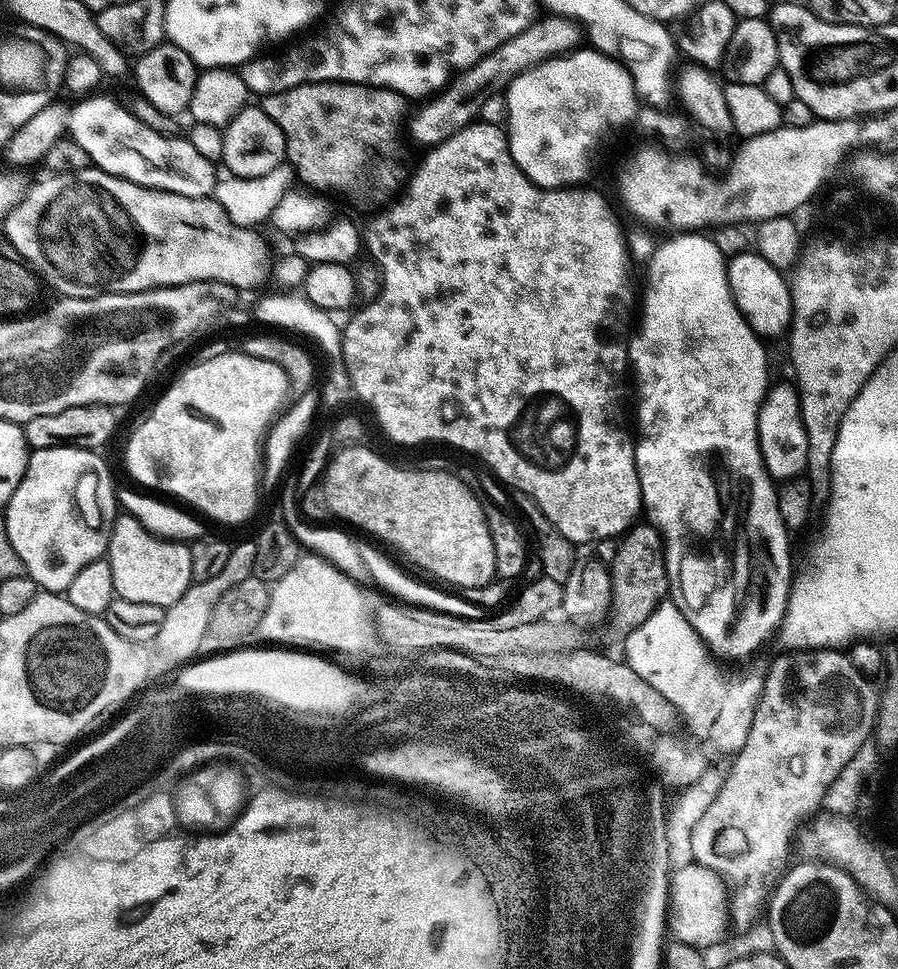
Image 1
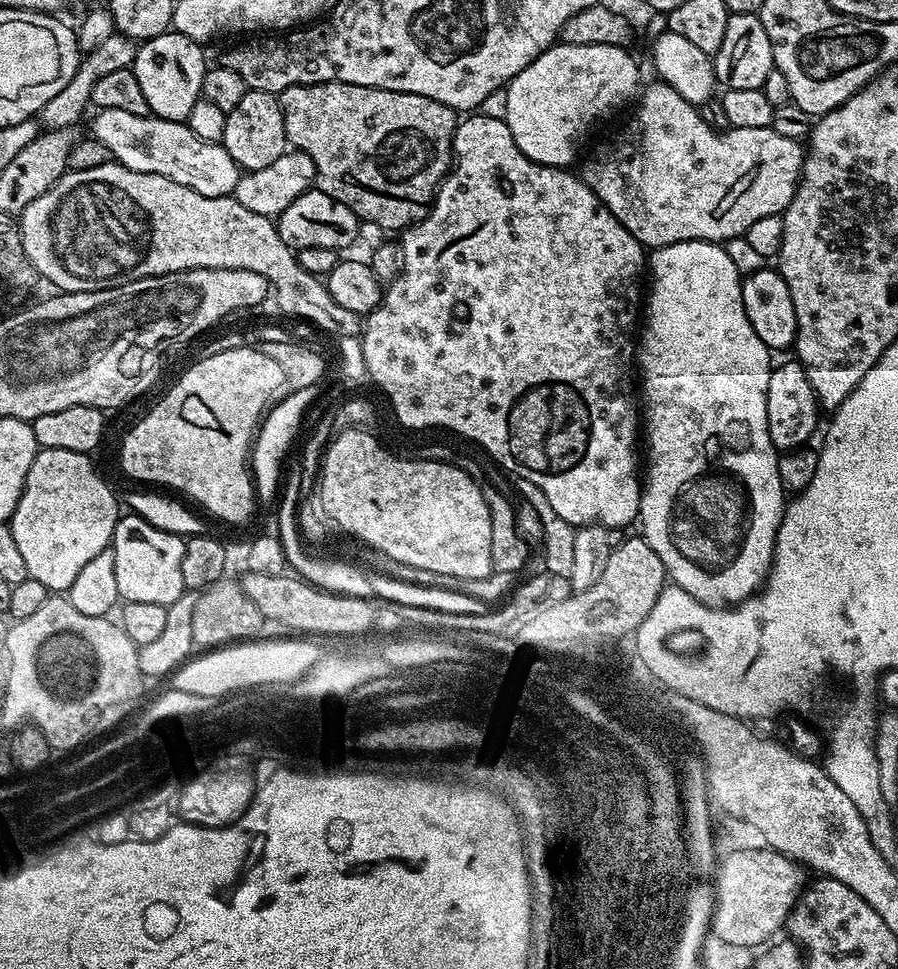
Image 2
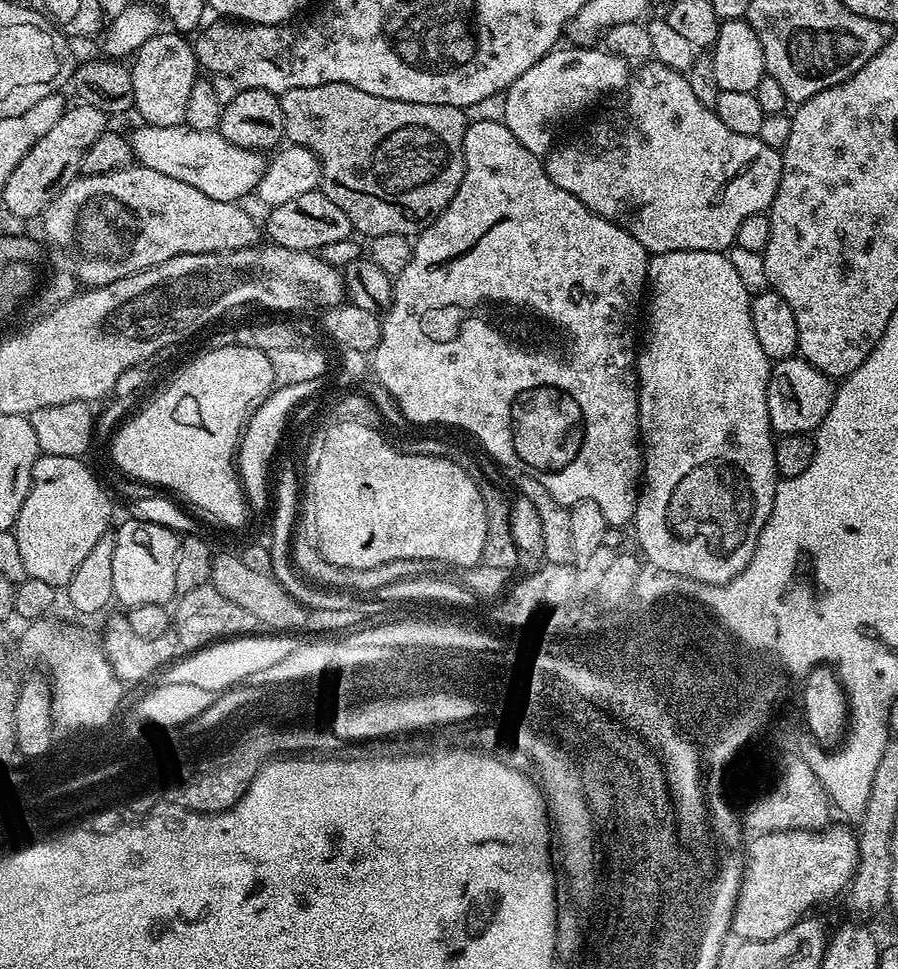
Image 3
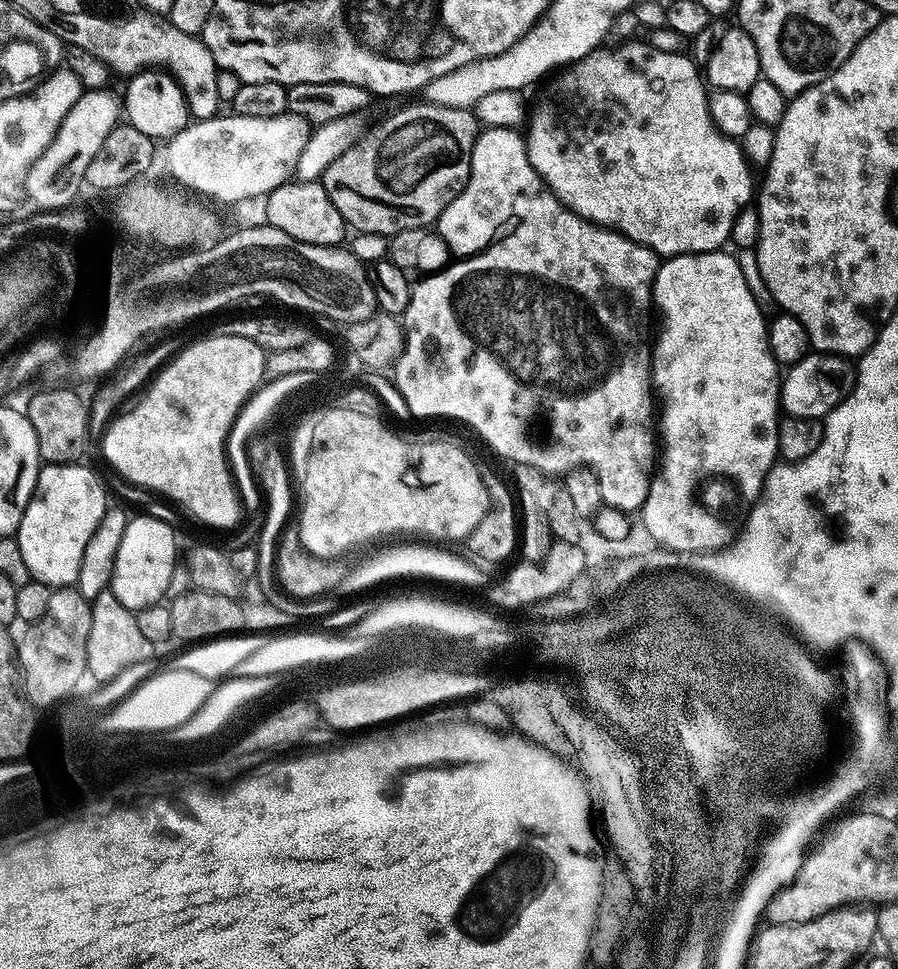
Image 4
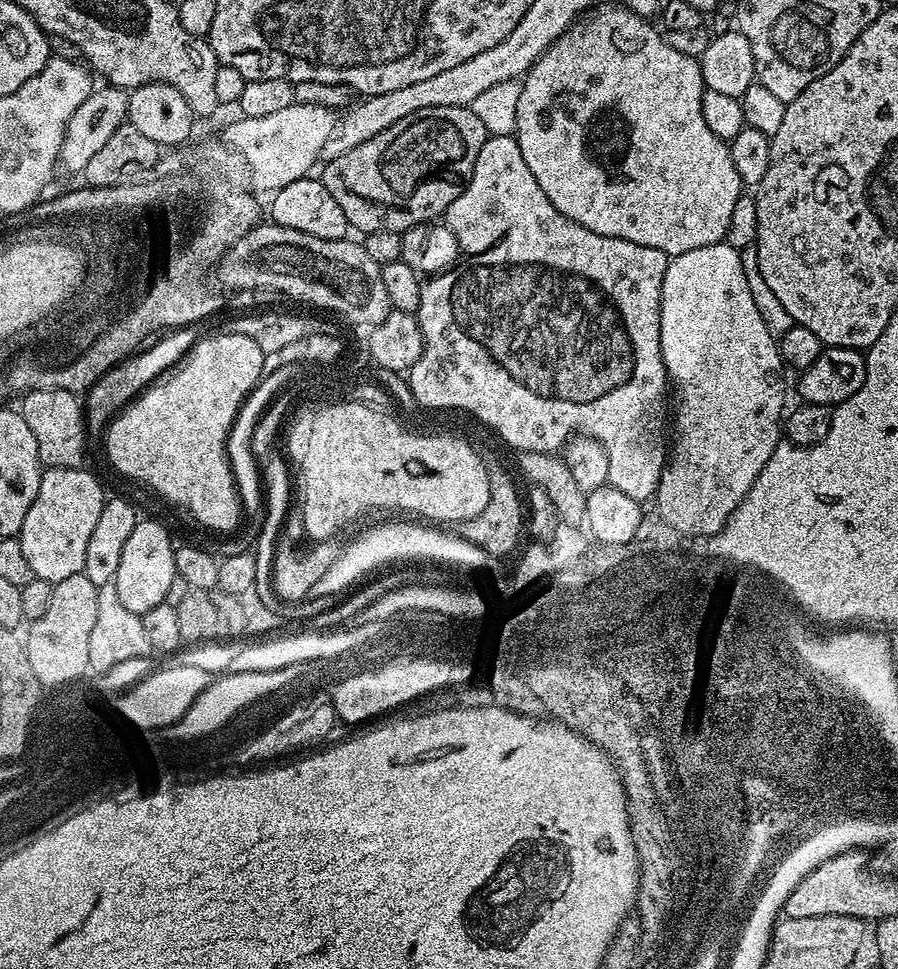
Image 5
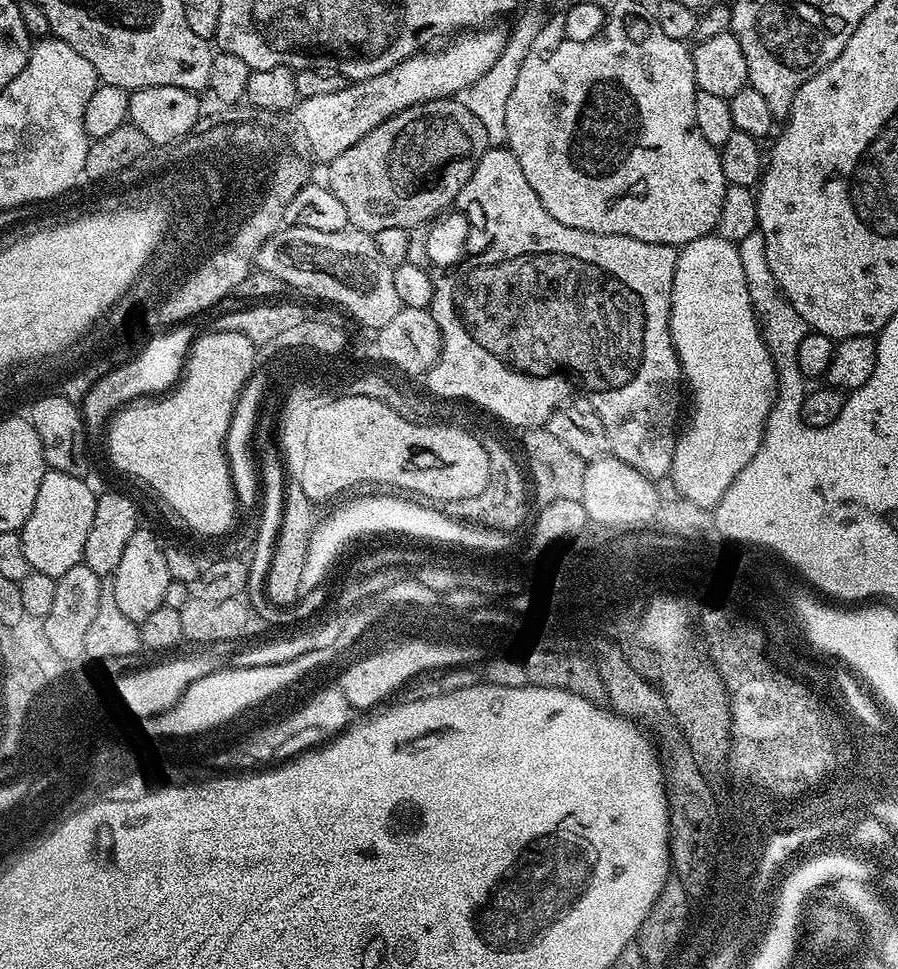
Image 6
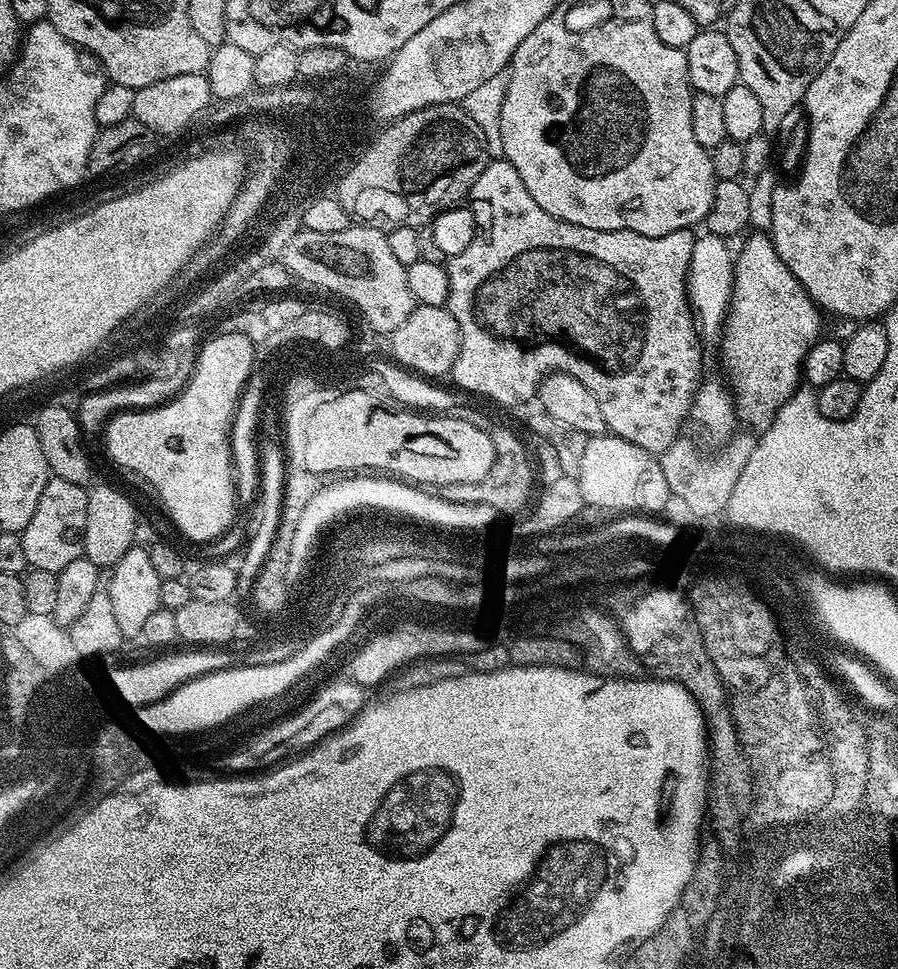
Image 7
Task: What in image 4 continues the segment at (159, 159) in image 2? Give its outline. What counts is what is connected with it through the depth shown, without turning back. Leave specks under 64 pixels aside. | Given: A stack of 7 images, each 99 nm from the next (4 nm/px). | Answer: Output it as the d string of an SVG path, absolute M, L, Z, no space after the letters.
M221 114L209 120L189 122L163 145L162 164L164 160L165 170L177 180L175 183L181 189L201 197L209 196L204 197L209 201L236 204L255 196L267 197L276 187L289 183L295 173L296 163L310 135L310 125L300 116L291 114L231 115Z

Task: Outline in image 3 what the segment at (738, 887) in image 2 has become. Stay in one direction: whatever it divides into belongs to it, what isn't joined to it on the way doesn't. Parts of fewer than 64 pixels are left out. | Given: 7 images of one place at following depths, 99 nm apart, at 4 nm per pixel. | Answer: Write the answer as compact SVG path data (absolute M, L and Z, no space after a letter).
M827 826L819 831L790 829L788 832L772 832L753 835L747 841L748 861L744 864L744 877L733 911L731 935L745 940L769 940L786 934L794 925L809 915L815 904L824 904L843 893L856 875L856 865L860 863L860 846L855 831L848 828Z

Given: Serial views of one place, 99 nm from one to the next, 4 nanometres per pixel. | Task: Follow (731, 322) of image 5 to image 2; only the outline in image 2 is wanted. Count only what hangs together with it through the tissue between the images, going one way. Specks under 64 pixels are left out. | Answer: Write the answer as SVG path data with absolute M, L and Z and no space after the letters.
M707 240L678 242L665 248L655 249L646 260L647 275L652 275L652 285L646 288L646 311L642 316L644 333L638 336L638 362L640 358L640 380L644 383L644 416L642 412L642 436L648 439L648 473L642 476L640 515L638 525L642 538L658 554L665 573L671 583L690 594L708 608L727 609L739 606L761 591L772 566L772 555L780 520L784 517L786 493L778 478L778 450L770 442L766 422L766 390L770 386L770 374L774 367L773 353L754 334L742 306L742 274L730 262L730 254L720 244L709 244Z

